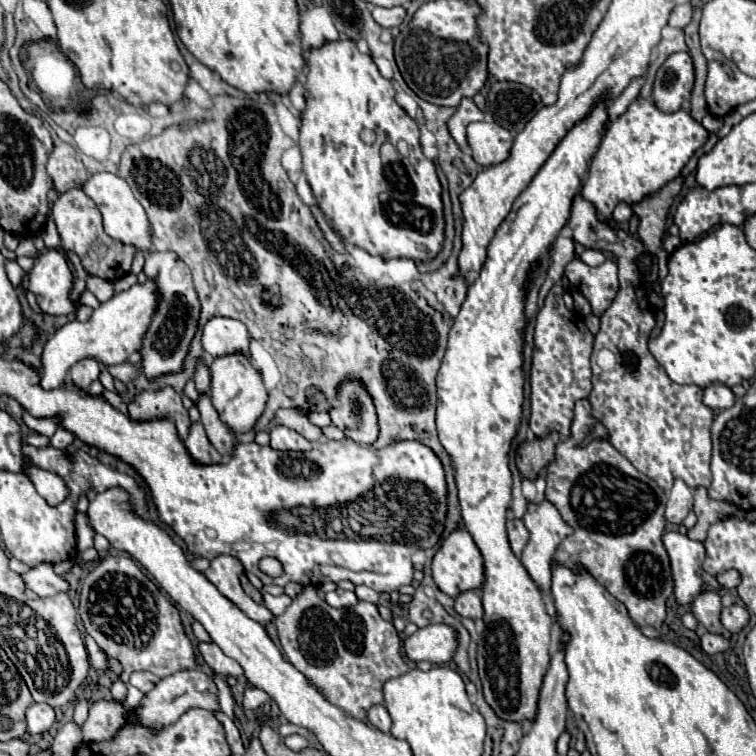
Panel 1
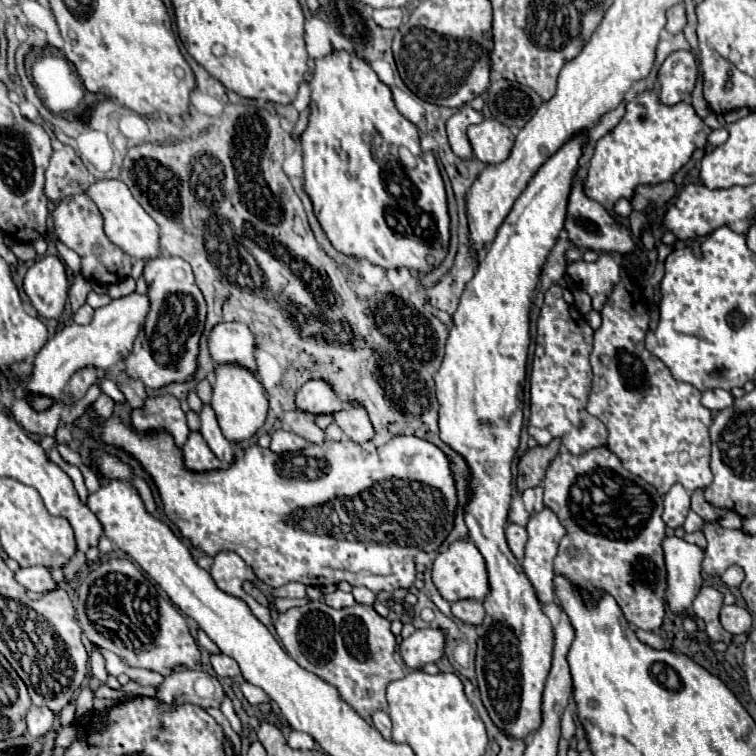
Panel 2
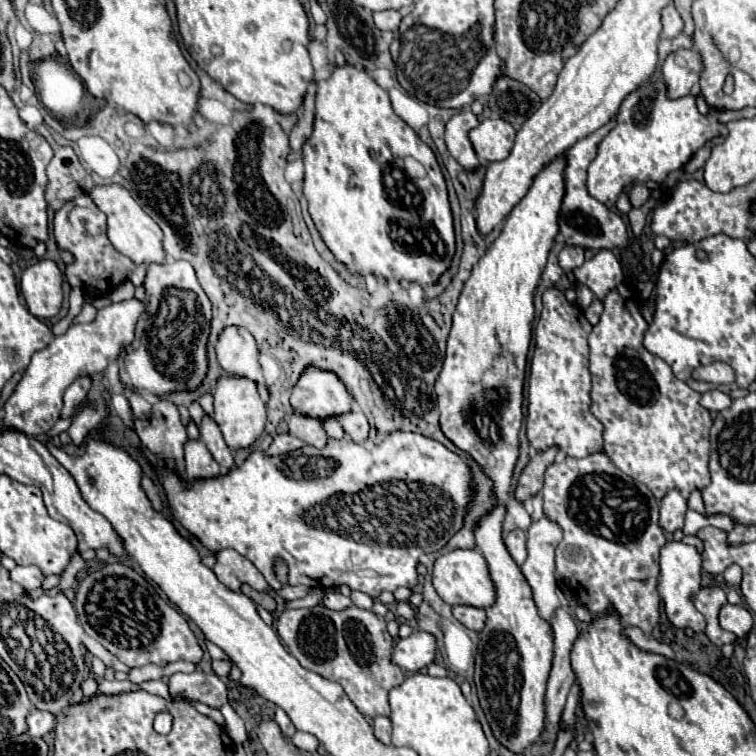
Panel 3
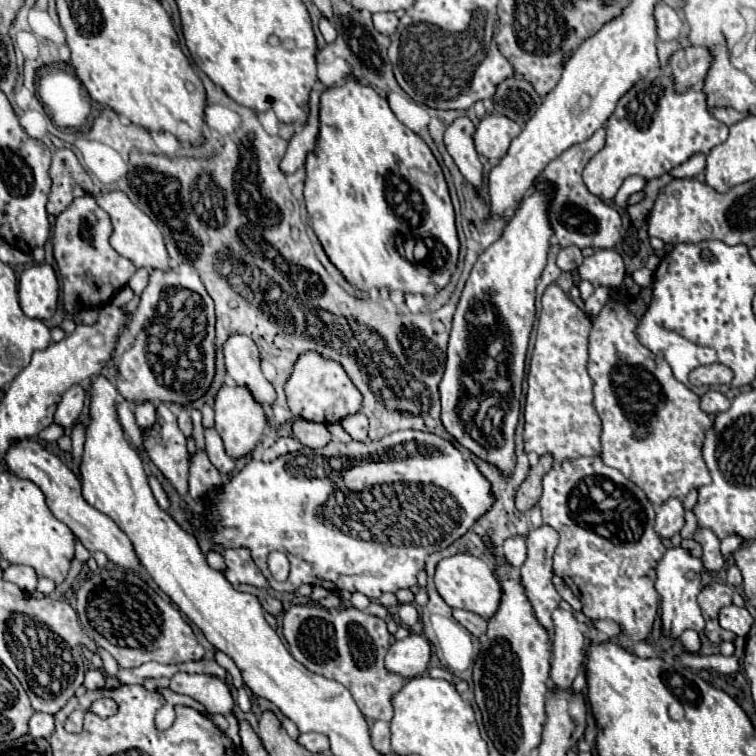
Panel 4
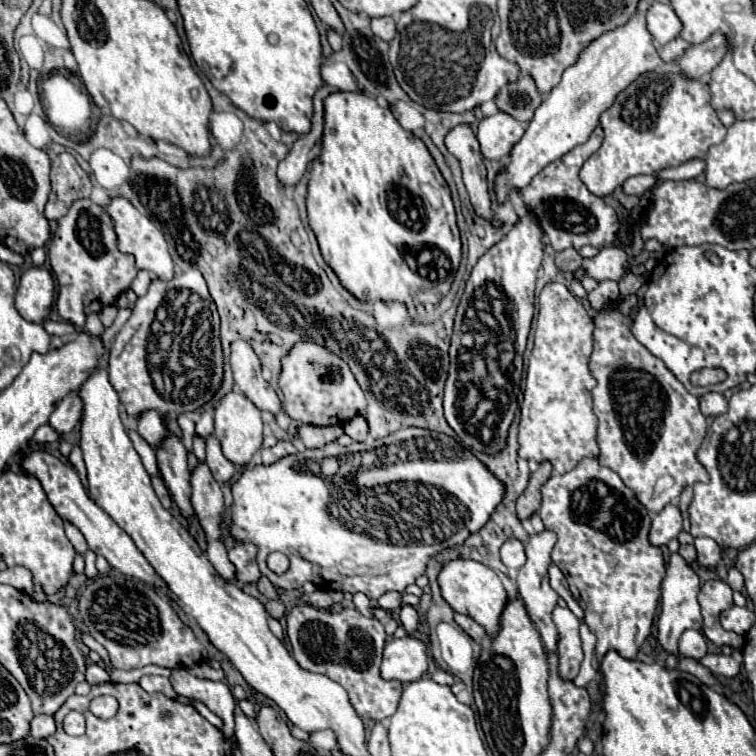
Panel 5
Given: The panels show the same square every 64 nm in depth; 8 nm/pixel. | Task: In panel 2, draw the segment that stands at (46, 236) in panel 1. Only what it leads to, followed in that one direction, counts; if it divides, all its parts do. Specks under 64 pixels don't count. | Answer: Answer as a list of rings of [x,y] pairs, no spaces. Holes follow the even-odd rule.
[[[57,238],[53,241],[59,257],[64,261],[65,266],[71,271],[78,272],[80,270],[80,257],[76,256],[76,252],[62,244]],[[78,276],[78,278],[72,282],[72,286],[70,286],[70,294],[68,294],[68,298],[70,298],[70,306],[72,306],[72,312],[76,312],[76,310],[86,302],[86,296],[88,296],[90,290],[92,290],[90,282],[84,280],[82,276]]]

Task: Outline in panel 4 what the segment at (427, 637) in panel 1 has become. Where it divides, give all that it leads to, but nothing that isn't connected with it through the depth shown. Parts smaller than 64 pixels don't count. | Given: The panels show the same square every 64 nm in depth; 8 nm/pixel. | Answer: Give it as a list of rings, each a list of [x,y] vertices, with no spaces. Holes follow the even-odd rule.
[[[410,634],[404,640],[394,640],[386,654],[386,668],[402,678],[422,676],[430,662],[430,644],[424,636]]]

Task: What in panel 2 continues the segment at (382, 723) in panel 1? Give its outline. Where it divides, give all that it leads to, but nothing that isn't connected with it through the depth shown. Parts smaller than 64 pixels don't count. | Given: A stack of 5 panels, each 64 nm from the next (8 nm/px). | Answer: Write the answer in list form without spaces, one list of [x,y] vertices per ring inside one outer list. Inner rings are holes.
[[[378,710],[378,712],[372,714],[372,722],[374,722],[374,728],[388,740],[388,738],[390,738],[390,728],[392,728],[392,724],[390,724],[390,716],[388,716],[386,712]]]

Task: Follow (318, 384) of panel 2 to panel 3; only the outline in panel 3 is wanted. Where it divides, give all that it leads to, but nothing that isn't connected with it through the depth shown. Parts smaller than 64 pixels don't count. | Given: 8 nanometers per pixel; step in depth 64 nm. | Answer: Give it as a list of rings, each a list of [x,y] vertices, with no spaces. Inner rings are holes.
[[[316,366],[304,368],[290,396],[290,404],[296,412],[316,420],[346,414],[352,410],[352,402],[352,394],[336,376],[336,372],[328,372]]]

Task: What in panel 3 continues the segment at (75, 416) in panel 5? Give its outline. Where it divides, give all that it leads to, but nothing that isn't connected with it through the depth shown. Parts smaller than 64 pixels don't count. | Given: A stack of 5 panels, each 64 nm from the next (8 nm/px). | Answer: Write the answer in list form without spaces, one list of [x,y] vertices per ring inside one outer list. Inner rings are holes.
[[[84,376],[84,378],[78,378],[74,380],[68,390],[64,392],[64,406],[62,406],[62,412],[60,412],[60,418],[72,418],[78,410],[78,406],[84,402],[86,398],[86,392],[90,390],[90,378]]]

